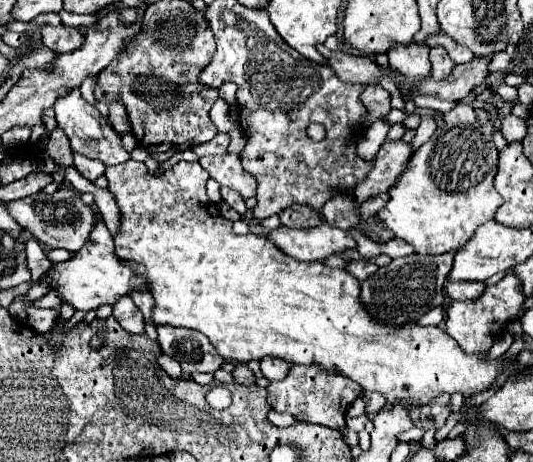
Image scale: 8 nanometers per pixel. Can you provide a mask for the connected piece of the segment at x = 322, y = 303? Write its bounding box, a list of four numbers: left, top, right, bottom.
[105,159,513,405]

